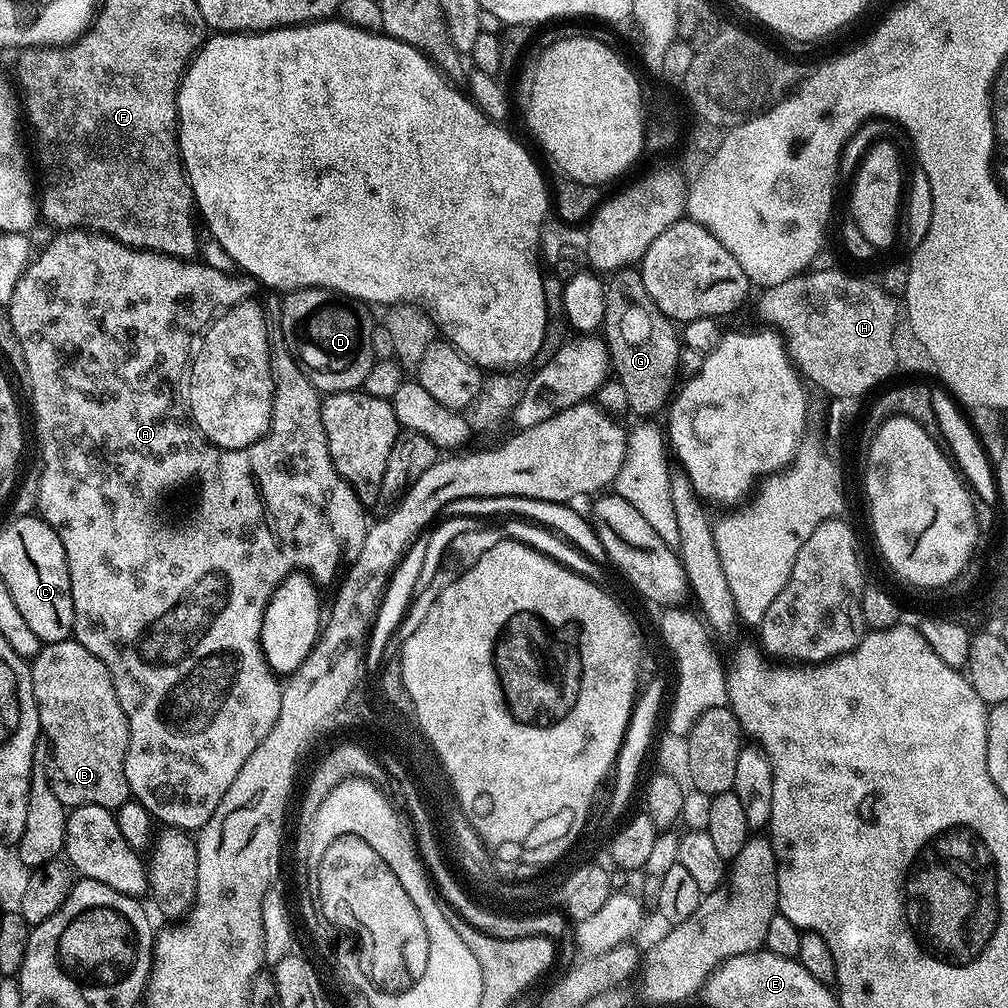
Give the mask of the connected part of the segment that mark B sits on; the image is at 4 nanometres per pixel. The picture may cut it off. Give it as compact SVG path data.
M74 638L44 644L31 661L34 698L38 706L40 731L52 747L52 773L47 783L52 792L69 809L82 806L102 806L113 810L129 803L130 793L126 782L126 750L128 749L128 719L118 702L110 670Z

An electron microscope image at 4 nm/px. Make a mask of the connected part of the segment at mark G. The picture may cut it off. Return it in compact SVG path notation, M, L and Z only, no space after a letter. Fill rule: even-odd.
M627 266L617 269L611 275L605 287L604 301L606 310L603 312L602 336L608 347L609 361L619 383L625 387L629 411L638 414L640 418L646 418L661 410L667 405L671 397L674 376L679 373L679 361L681 343L673 321L664 316L657 308L657 304L650 298L642 282L639 269Z

